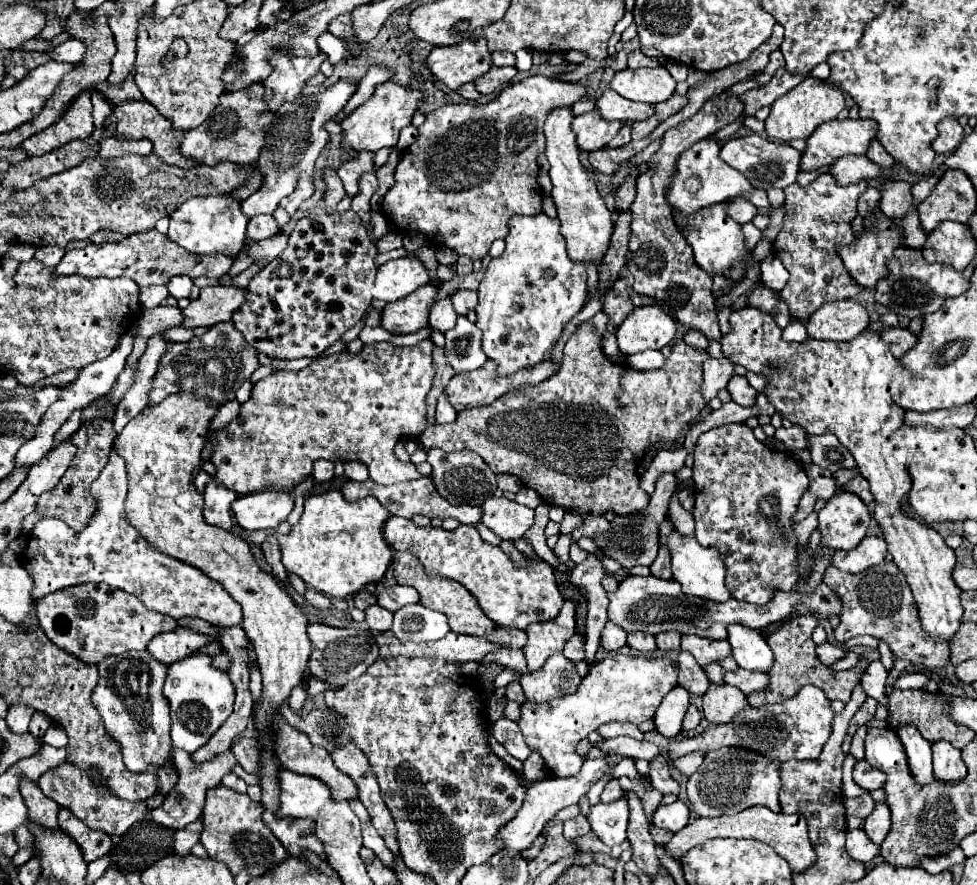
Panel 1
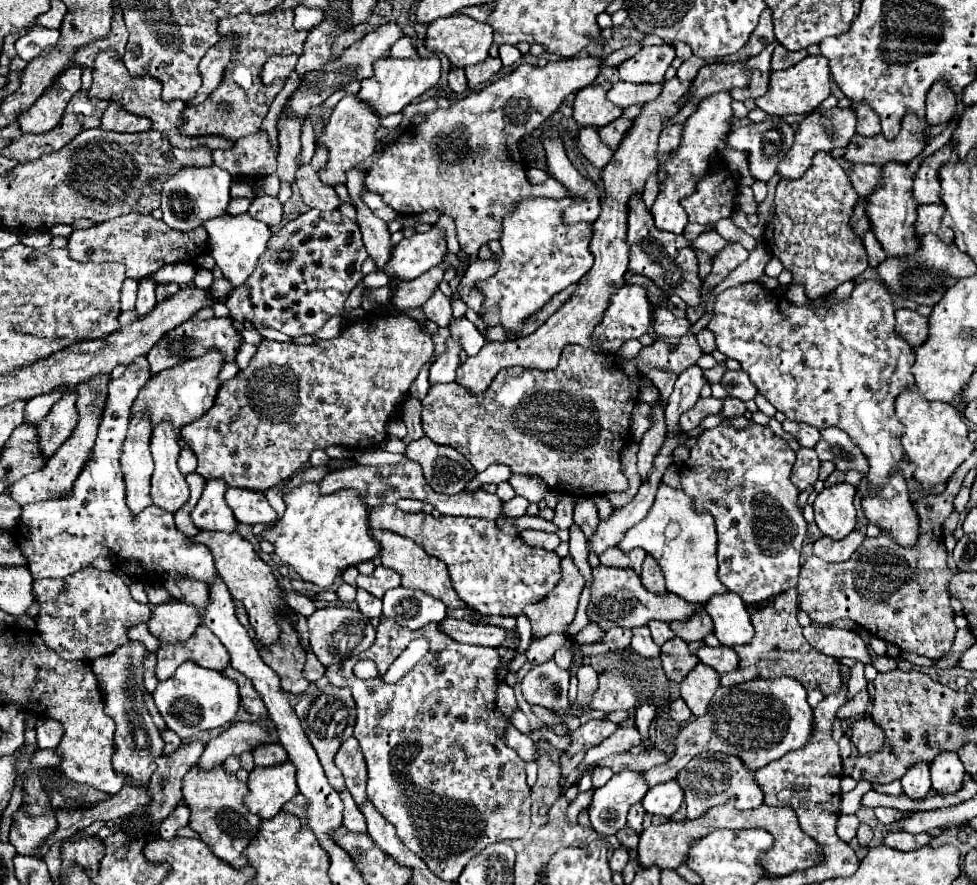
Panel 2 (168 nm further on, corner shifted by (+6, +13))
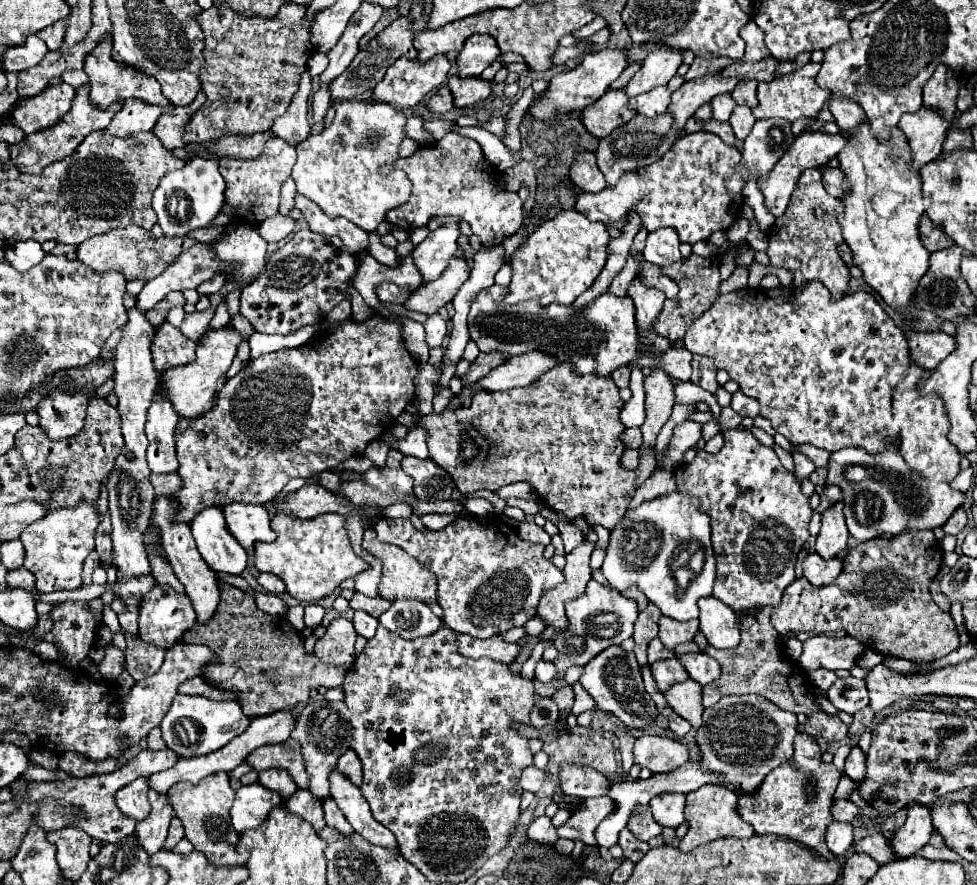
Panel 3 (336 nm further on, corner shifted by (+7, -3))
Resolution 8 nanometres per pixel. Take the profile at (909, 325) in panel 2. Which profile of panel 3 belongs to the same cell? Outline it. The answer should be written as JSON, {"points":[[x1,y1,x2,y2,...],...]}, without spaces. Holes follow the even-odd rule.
{"points":[[907,332,907,342,911,360,925,370,937,368,937,364,957,348,953,336,945,332]]}

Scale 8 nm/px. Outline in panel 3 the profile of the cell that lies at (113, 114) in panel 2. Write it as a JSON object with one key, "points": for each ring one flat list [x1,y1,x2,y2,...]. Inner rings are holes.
{"points":[[125,100,121,112,115,114,107,132,119,138,125,138,135,132,153,130,159,116,161,116,161,108,153,108,143,100]]}

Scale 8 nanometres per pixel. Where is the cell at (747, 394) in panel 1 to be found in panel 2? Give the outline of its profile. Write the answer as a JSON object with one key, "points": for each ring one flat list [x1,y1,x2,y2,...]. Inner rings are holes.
{"points":[[726,370,720,384,728,392,728,396,740,398,744,402,752,400,758,394,756,386,750,382,750,378,746,376,746,372,742,372,742,370]]}

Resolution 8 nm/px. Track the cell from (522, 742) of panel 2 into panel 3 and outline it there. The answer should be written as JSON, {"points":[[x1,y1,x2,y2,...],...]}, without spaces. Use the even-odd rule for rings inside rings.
{"points":[[529,766,523,770,523,776,521,776,521,788,527,790,527,792,537,792,543,784,545,776,543,776,543,770,535,768,535,766]]}

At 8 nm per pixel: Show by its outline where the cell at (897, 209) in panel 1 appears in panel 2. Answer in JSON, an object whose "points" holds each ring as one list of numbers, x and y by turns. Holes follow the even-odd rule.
{"points":[[856,164,848,170,848,176,852,180,854,190,860,194,860,198,868,198,878,188,878,182,882,176,882,166]]}

